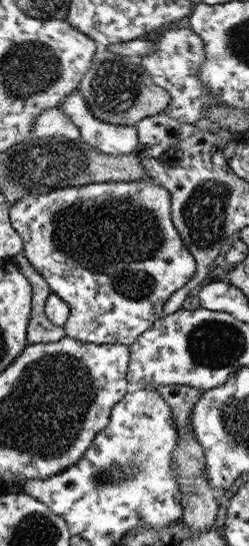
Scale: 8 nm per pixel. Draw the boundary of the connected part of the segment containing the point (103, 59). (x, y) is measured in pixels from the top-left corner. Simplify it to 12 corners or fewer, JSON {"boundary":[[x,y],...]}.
{"boundary":[[93,56],[78,91],[102,122],[136,126],[171,96],[137,59]]}

